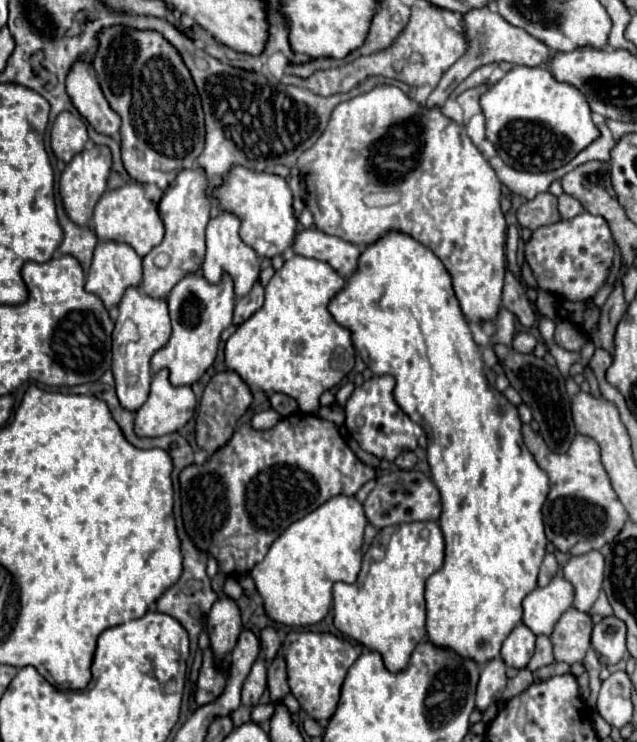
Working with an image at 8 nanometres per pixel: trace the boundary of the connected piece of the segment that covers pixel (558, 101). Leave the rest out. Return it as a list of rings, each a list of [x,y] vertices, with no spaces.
[[[513,66],[481,96],[481,110],[487,120],[485,136],[491,140],[501,160],[523,172],[561,168],[599,138],[587,98],[577,88],[555,80],[543,66]]]

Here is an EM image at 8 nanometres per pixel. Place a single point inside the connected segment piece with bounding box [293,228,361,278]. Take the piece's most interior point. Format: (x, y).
(342, 256)

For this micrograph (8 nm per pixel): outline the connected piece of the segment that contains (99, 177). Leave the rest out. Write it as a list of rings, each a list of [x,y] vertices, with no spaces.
[[[91,146],[87,150],[83,150],[81,154],[77,154],[65,168],[65,172],[61,174],[59,180],[59,194],[63,200],[63,208],[67,212],[67,216],[77,224],[77,226],[85,226],[91,216],[93,216],[93,208],[99,202],[99,198],[105,192],[107,186],[107,178],[111,172],[111,152],[107,146]]]

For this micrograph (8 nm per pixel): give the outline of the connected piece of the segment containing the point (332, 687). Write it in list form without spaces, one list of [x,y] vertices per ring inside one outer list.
[[[295,630],[285,636],[281,654],[287,662],[289,688],[293,696],[299,700],[301,708],[315,720],[329,720],[337,706],[339,690],[345,680],[345,674],[361,654],[361,646],[351,644],[345,638],[337,638],[327,632],[317,634],[309,630]]]

